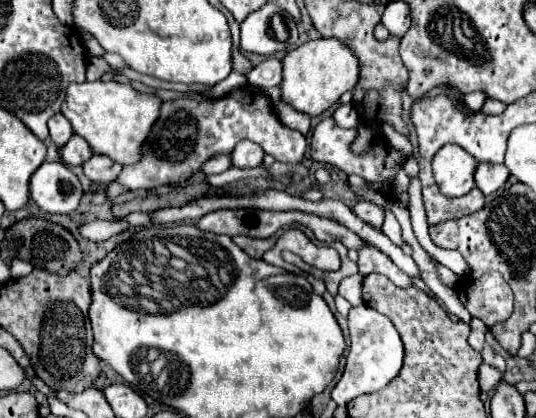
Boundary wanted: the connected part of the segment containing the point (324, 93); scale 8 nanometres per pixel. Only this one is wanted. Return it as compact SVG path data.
M337 38L305 42L283 58L283 100L307 116L319 116L331 108L343 92L355 88L359 80L359 58Z

